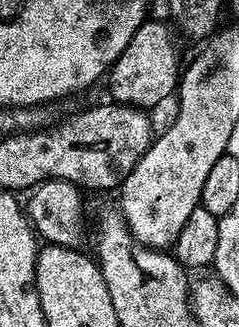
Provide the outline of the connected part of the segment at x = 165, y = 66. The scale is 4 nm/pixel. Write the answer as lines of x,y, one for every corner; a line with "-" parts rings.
154,18
143,22
141,28
133,34
133,40
125,46
121,56
108,70
107,81
109,80
109,96
112,101
120,105
153,110
153,107
176,91
181,76
181,62
179,66
174,31
166,21
164,22

